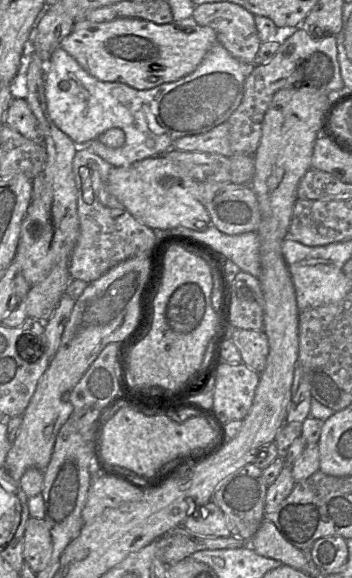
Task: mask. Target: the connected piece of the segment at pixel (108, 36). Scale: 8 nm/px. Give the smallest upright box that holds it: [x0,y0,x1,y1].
[60,18,217,90]

